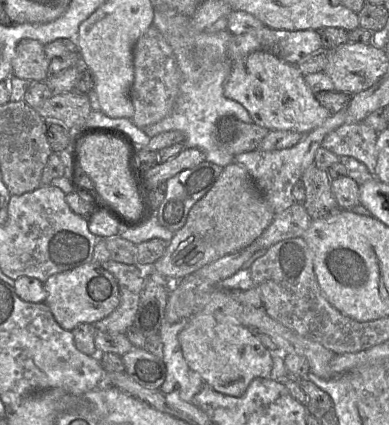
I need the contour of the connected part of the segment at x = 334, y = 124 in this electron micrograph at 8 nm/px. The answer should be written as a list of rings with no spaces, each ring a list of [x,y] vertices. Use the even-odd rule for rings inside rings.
[[[342,109],[337,113],[331,114],[322,125],[307,133],[301,141],[290,148],[275,151],[255,149],[235,155],[233,163],[242,165],[248,171],[257,189],[273,209],[275,215],[294,204],[292,189],[301,180],[303,172],[314,165],[316,151],[321,147],[324,137],[346,124],[346,122],[347,112],[346,109]]]

